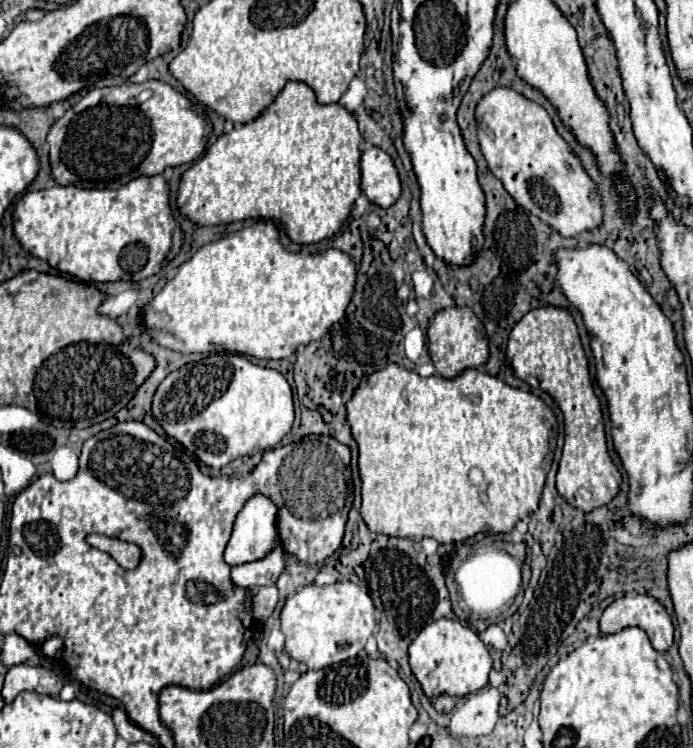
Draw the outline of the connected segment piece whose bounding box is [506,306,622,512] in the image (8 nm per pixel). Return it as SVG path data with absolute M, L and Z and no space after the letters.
M540 306L530 310L512 328L506 356L514 374L532 388L548 392L564 414L566 438L556 474L556 488L560 496L584 512L598 508L600 504L608 504L608 500L616 496L622 476L608 456L602 406L592 388L588 358L572 314L558 306Z

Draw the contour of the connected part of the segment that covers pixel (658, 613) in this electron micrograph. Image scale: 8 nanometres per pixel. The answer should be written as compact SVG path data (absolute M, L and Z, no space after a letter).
M624 596L614 600L600 618L602 634L616 634L628 626L646 630L658 652L666 652L674 642L672 620L664 606L652 596Z

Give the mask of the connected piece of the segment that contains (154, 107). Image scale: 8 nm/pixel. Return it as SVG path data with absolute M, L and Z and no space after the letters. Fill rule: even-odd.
M148 80L142 84L126 82L116 88L90 90L78 104L74 104L62 118L58 118L48 132L52 176L62 186L116 190L140 176L154 176L164 172L164 168L168 166L194 162L206 150L210 132L212 132L212 122L206 120L206 116L200 114L196 106L182 92L178 92L176 88L172 88L162 80ZM146 88L154 90L154 96L144 104L136 104L136 96Z

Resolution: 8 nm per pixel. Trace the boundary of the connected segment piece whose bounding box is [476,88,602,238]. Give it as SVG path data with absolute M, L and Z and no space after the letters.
M494 88L486 94L478 108L476 108L476 122L478 122L478 140L484 152L488 166L492 168L494 176L504 184L506 192L528 212L538 216L546 226L556 230L562 238L576 238L582 232L598 230L602 224L602 196L596 188L596 182L586 174L582 162L572 152L568 142L556 132L552 118L548 112L524 98L522 94L510 88Z

